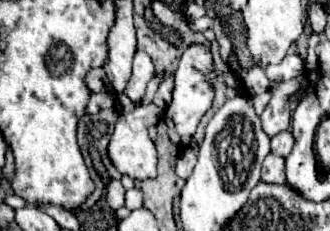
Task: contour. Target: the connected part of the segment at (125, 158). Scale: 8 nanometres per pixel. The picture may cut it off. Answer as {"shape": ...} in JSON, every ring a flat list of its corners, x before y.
{"shape":[[147,104,147,106,137,106,133,112,119,116,115,130,111,134,111,140,109,140,109,158,121,174,131,176,133,180,145,180,145,178,157,176,157,150,147,130,149,130,149,124,159,122,163,114,165,114,163,108,155,104]]}

